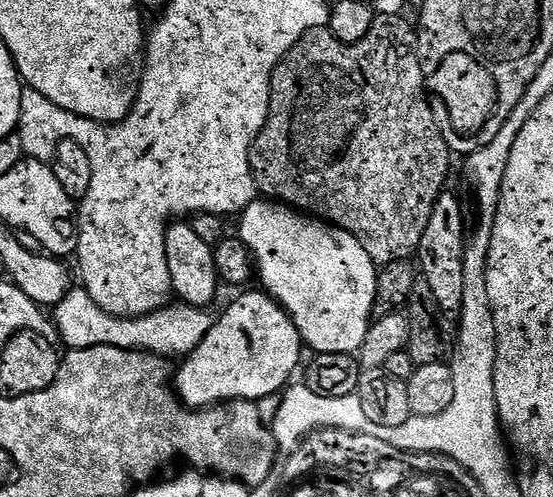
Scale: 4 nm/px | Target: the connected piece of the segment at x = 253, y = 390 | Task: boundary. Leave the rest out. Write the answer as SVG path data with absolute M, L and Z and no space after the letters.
M250 290L243 291L243 296L236 297L235 300L223 310L222 317L219 318L218 316L217 319L213 321L211 329L208 330L207 336L204 337L203 341L200 342L198 346L196 346L194 352L187 355L185 359L181 361L183 362L182 369L179 367L176 372L176 391L178 399L181 400L186 407L196 409L208 408L219 402L225 402L227 400L252 400L255 402L262 402L262 399L264 399L265 396L270 396L273 392L275 392L275 394L281 393L283 389L291 383L292 377L290 377L290 375L297 370L298 363L300 363L299 368L303 363L302 352L304 353L304 345L302 342L302 335L300 335L300 333L296 330L296 326L292 322L292 318L278 305L278 301L273 300L272 297L266 295L265 291L248 291Z

